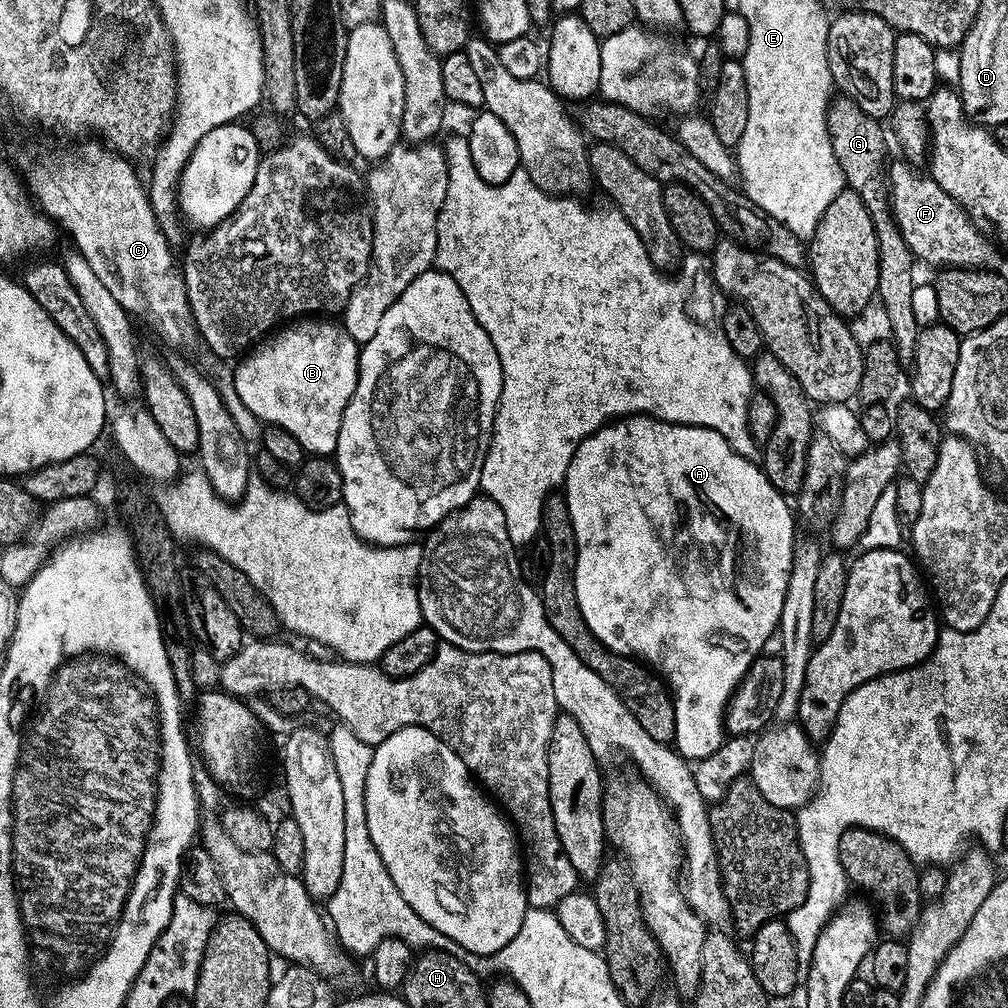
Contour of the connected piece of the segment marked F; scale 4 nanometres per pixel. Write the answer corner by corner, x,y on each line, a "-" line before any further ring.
911,163
896,164
887,169
886,180
890,185
890,207
896,224
900,227
902,238
906,246
912,251
917,261
925,260
928,264
937,264
937,269
970,268
970,269
999,269
1001,249
991,239
984,237
985,233
977,228
975,222
968,217
968,211
958,203
938,182
934,182
931,175
911,168

